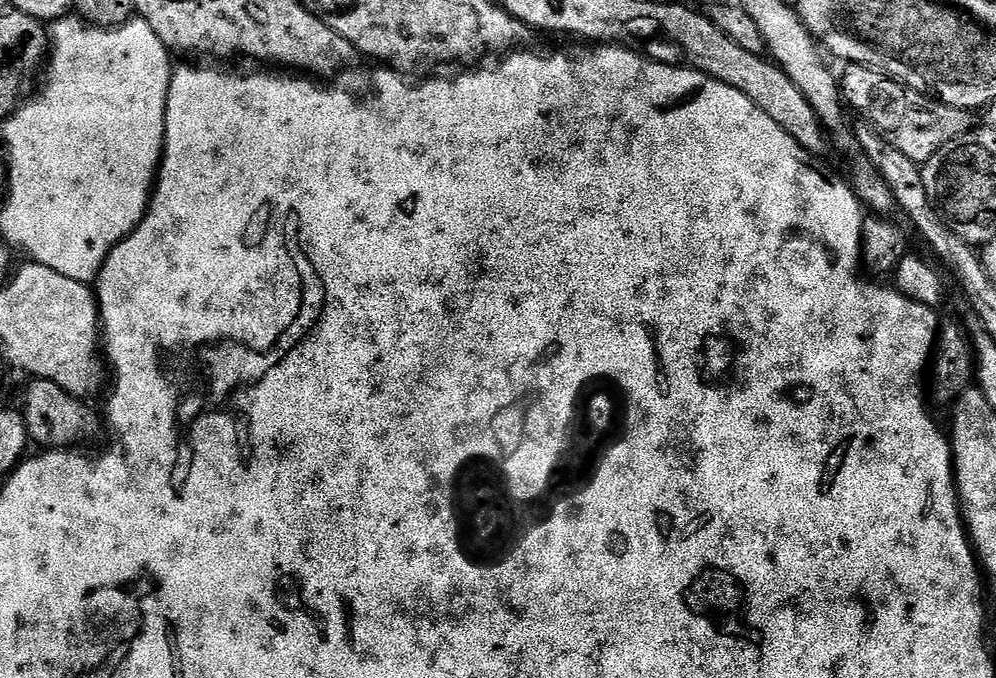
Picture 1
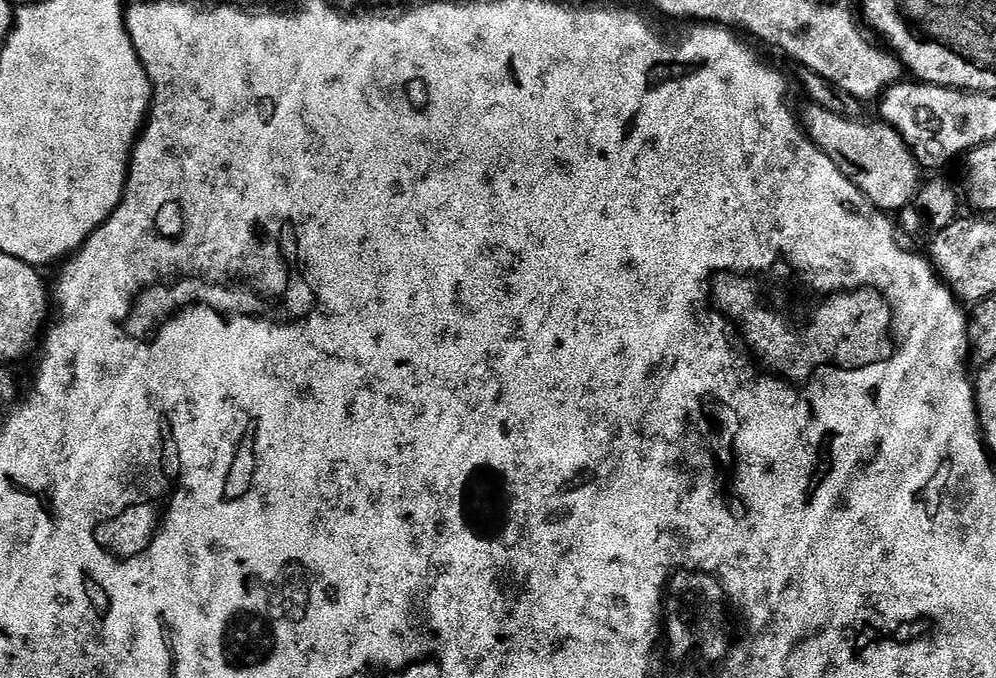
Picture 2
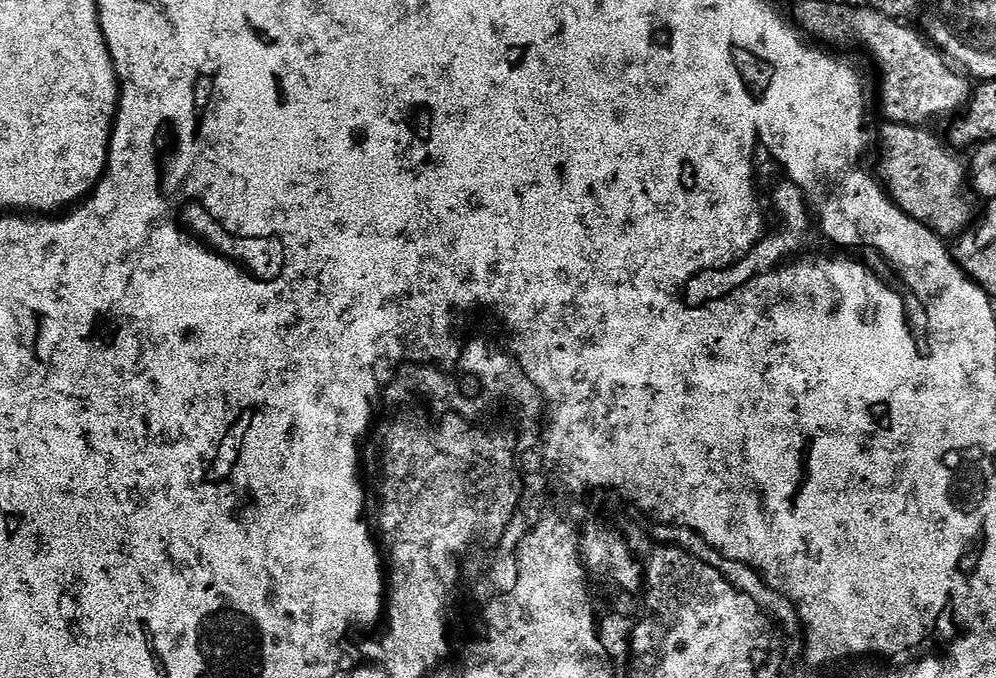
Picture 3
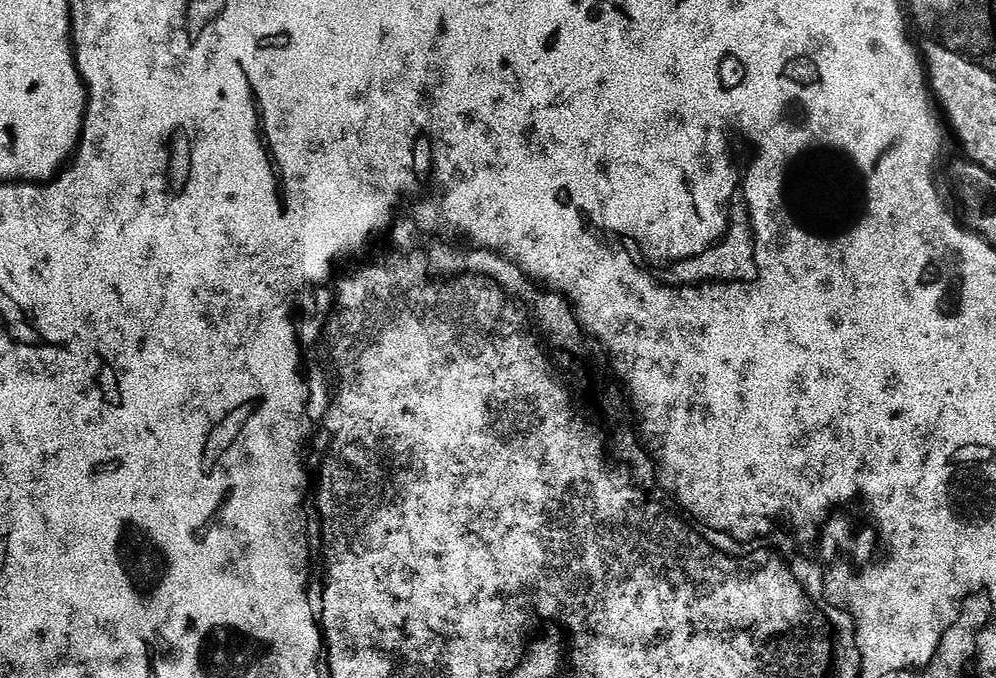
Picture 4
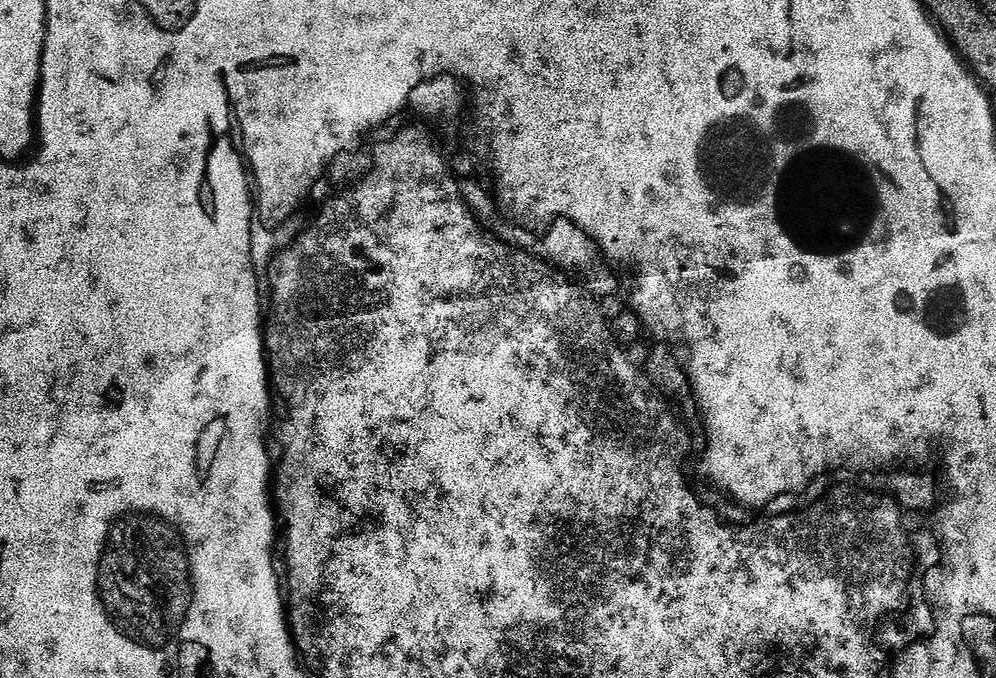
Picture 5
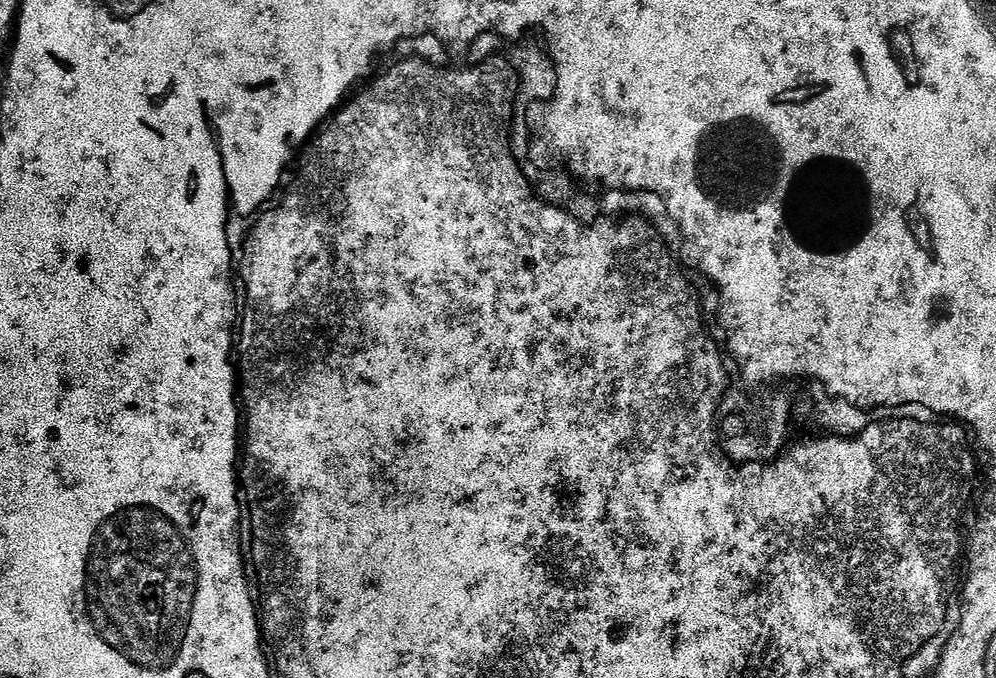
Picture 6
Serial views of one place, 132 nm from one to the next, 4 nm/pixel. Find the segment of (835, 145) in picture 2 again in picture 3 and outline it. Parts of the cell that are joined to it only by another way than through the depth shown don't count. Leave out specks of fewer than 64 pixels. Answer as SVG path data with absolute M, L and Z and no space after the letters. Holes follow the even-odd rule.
M891 122L883 126L885 128L880 132L878 179L885 192L906 215L922 222L922 226L926 226L937 236L959 236L974 220L973 197L966 183L965 161L960 161L956 157L959 155L945 141L944 145L934 133L928 132L932 130L927 127Z

